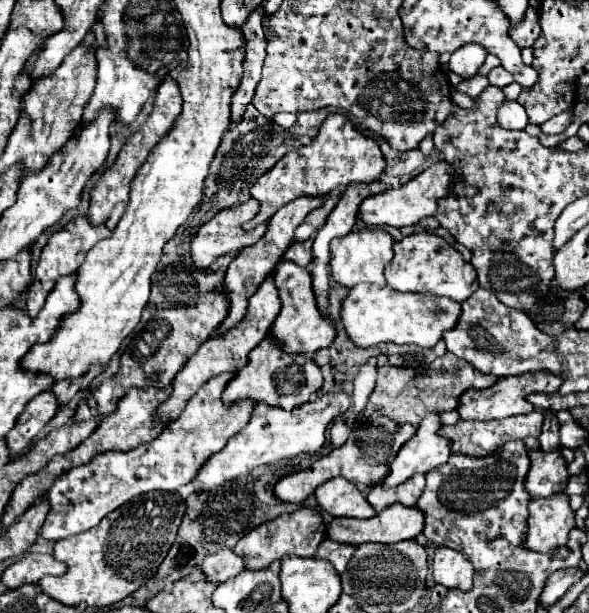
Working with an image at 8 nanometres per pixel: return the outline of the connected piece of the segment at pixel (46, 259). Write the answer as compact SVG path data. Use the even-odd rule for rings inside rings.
M76 217L74 221L70 221L62 231L54 233L46 247L42 249L42 255L40 255L40 261L36 265L36 271L34 271L34 281L26 293L26 305L28 305L28 313L30 317L36 317L48 297L48 293L54 289L54 279L58 277L64 277L64 275L72 275L76 273L76 269L80 267L80 261L82 261L82 255L92 249L100 239L108 239L112 233L104 227L104 225L98 225L98 227L92 227L88 217Z

